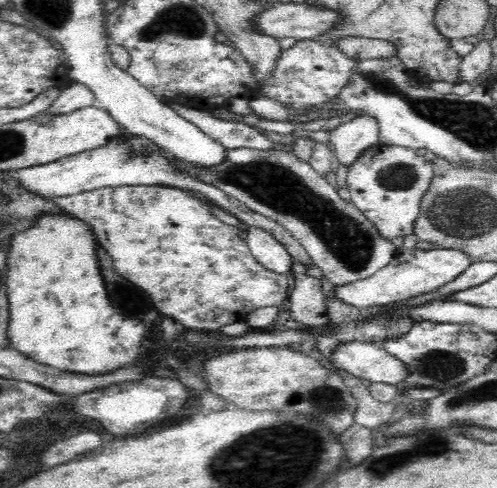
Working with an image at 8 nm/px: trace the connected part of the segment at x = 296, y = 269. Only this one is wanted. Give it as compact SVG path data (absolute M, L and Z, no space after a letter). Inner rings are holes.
M293 259L294 288L290 290L290 312L304 327L323 325L329 321L326 295L321 280L308 275L308 265Z

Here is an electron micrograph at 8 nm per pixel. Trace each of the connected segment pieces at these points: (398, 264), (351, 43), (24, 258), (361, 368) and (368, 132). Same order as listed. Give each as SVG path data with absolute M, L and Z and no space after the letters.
M428 246L414 249L403 249L384 268L378 270L358 282L342 286L336 285L335 297L342 302L357 306L365 311L369 307L380 306L393 302L404 302L406 299L433 292L460 276L470 264L472 259L468 254L449 248L434 249Z
M350 36L341 38L340 41L336 41L336 47L355 61L390 58L392 56L396 57L398 54L396 46L388 42L388 40L378 40L367 37Z
M69 213L44 214L32 228L10 238L6 250L6 288L10 302L7 337L10 347L40 364L86 375L106 374L136 362L146 336L146 324L132 318L116 318L116 312L108 302L102 272L96 266L96 245L98 242L91 226Z
M380 341L340 342L331 354L331 363L360 379L386 382L399 389L408 376L407 366L386 352Z
M364 114L342 123L333 130L292 132L295 138L311 138L317 143L331 143L336 151L338 164L351 165L357 156L372 145L381 144L379 124L375 118Z

